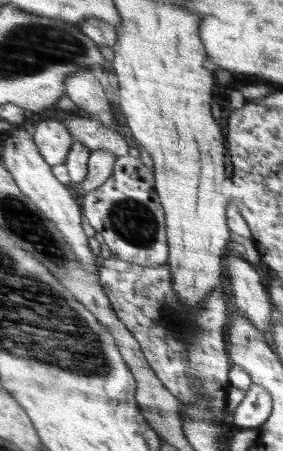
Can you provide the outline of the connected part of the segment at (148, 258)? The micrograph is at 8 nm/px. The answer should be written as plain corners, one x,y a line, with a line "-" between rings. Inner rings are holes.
127,154
117,158
114,172
99,188
81,196
83,214
89,220
89,226
93,226
96,232
101,234
101,238
109,246
112,256
125,259
129,263
138,263
139,266
168,264
167,241
169,239
165,238
163,208
159,204
158,194
155,194
156,189
156,184
153,184
153,172
141,164
139,157

